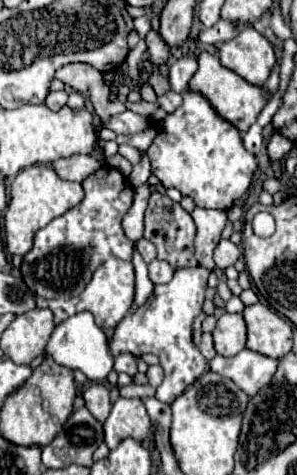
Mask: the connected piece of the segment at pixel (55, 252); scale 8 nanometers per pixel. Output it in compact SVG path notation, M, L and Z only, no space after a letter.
M100 167L96 173L88 175L82 181L84 199L80 205L68 213L52 219L46 227L34 233L34 247L24 255L22 261L22 279L36 293L36 305L50 309L54 313L54 323L60 325L68 317L90 311L98 327L114 329L118 321L128 313L134 303L134 267L132 267L132 243L122 231L122 217L132 205L134 187L128 177L124 177L114 167Z

